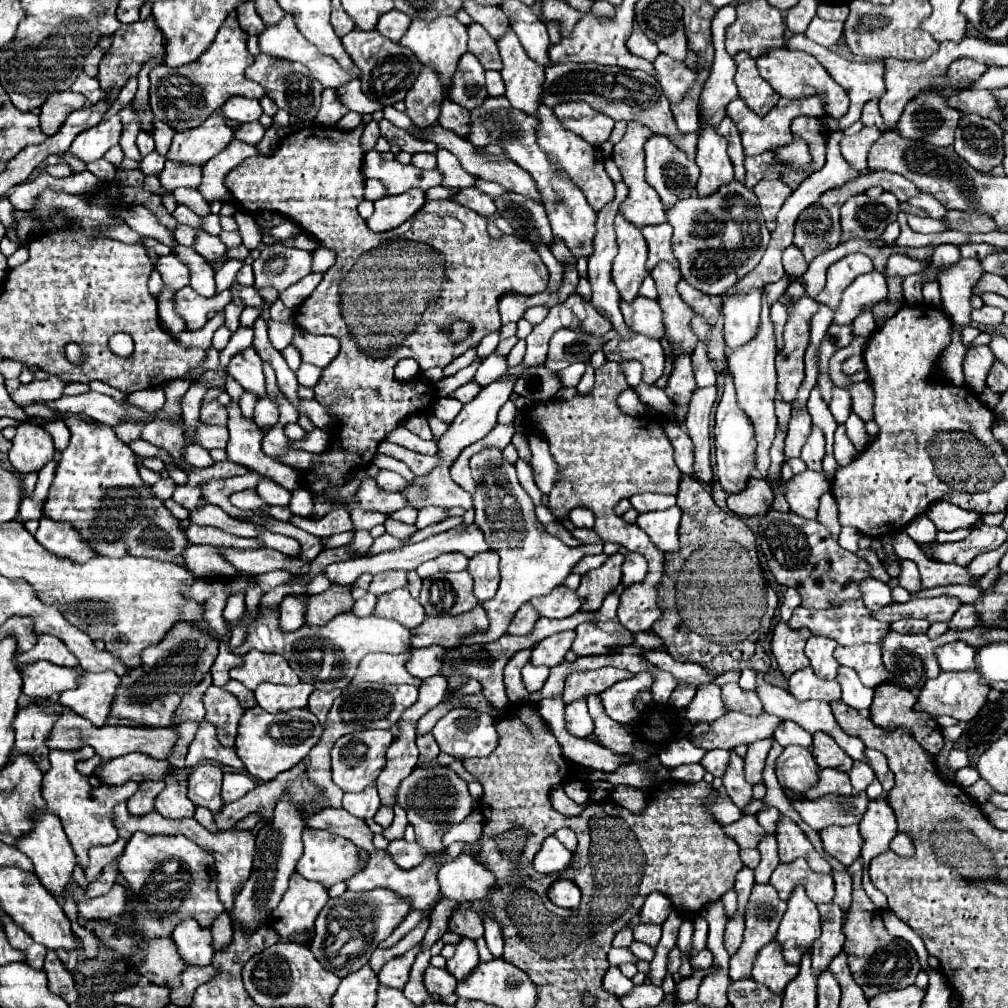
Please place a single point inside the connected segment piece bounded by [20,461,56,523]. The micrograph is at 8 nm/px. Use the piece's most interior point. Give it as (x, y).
(31, 508)

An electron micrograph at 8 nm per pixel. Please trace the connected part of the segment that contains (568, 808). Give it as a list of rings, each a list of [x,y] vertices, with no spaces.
[[[562,789],[552,791],[550,803],[562,815],[578,815],[578,813],[582,813],[582,805],[576,805],[572,799],[568,799],[568,795]]]

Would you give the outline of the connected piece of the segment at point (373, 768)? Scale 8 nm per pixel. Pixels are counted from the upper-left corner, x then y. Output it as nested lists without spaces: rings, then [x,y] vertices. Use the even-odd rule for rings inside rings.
[[[356,731],[338,739],[330,751],[332,757],[332,781],[342,791],[362,791],[376,781],[382,767],[386,765],[386,749],[392,743],[390,731]]]

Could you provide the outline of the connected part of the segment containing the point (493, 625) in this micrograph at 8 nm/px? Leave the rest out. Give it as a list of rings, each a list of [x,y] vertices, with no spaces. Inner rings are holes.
[[[484,449],[470,459],[470,469],[474,479],[478,481],[478,491],[474,493],[474,523],[482,531],[488,547],[500,555],[500,587],[494,599],[482,603],[488,611],[490,631],[482,635],[470,635],[470,639],[462,641],[462,645],[472,643],[490,643],[502,637],[508,631],[510,619],[522,607],[522,603],[532,597],[548,595],[554,587],[564,583],[570,575],[572,567],[584,555],[602,553],[604,541],[598,543],[582,543],[578,547],[568,547],[560,539],[552,537],[544,531],[544,525],[534,515],[534,503],[528,493],[520,487],[514,465],[502,461],[498,449]]]

